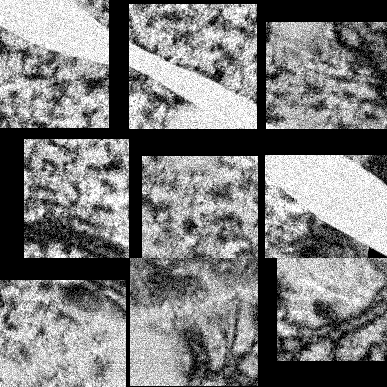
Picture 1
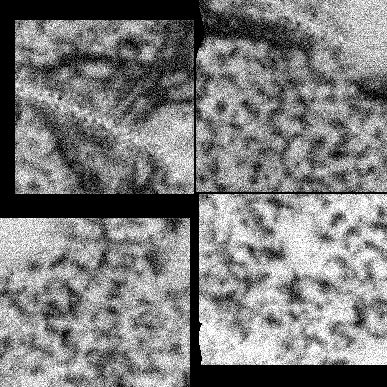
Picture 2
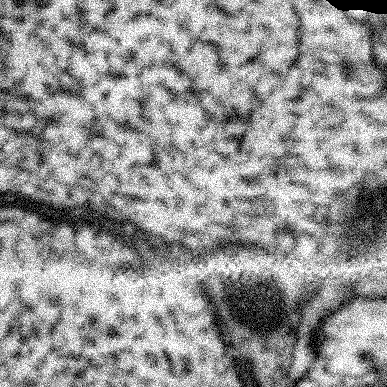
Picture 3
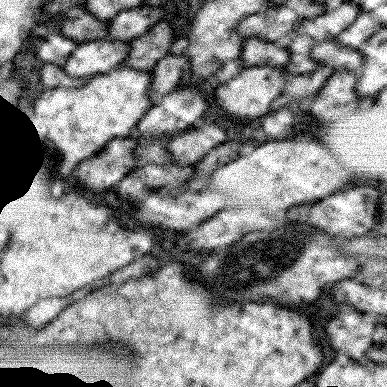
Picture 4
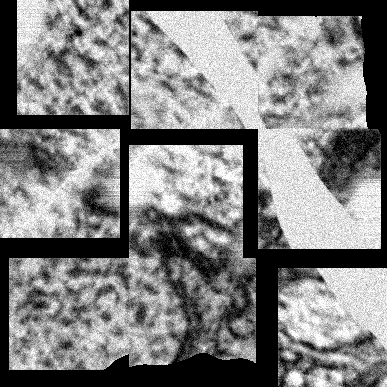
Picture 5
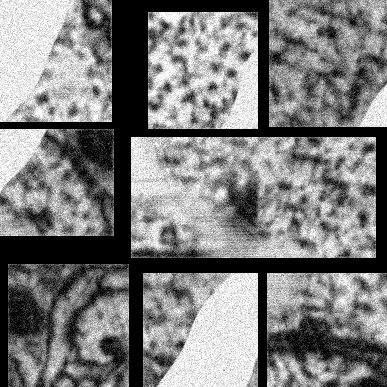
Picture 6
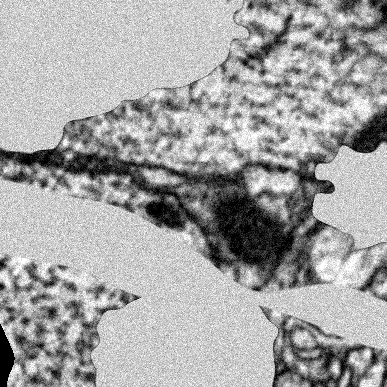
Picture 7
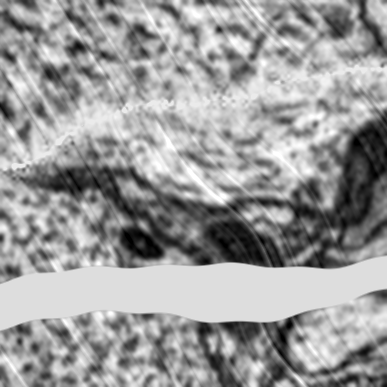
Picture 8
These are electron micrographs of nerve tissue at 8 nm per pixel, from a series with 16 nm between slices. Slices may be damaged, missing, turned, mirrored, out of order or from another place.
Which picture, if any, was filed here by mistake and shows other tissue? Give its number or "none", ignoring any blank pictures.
4

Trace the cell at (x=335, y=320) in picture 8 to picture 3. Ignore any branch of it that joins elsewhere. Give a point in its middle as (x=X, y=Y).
(x=369, y=335)

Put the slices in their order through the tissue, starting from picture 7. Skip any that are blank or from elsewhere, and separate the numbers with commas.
7, 8, 5, 2, 3, 1, 6

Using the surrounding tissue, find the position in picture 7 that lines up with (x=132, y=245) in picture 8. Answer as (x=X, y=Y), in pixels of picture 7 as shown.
(x=159, y=215)

